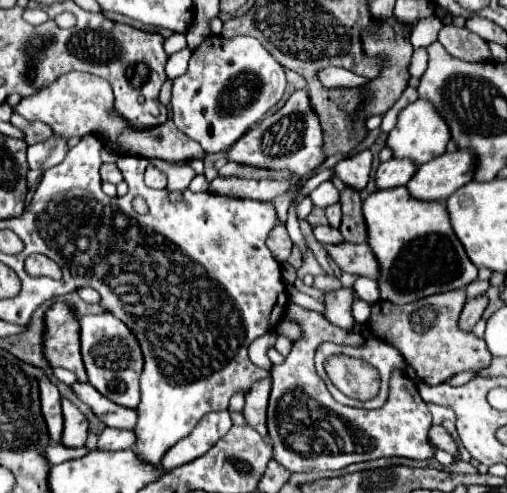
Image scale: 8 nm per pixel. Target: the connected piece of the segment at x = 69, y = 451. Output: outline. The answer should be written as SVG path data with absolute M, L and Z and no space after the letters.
M53 444L53 446L47 446L43 456L49 464L59 464L63 460L69 460L69 458L79 458L79 456L85 456L89 450L87 448L65 448L63 444Z

